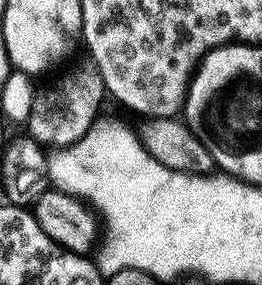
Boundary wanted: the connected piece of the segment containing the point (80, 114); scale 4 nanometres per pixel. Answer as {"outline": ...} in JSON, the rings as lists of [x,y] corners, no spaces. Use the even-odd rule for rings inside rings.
{"outline":[[[95,68],[73,70],[65,74],[54,86],[46,90],[38,89],[33,96],[27,119],[28,137],[40,142],[42,147],[64,148],[73,146],[98,121],[97,113],[101,110],[101,101],[106,101],[107,91],[103,76]]]}

